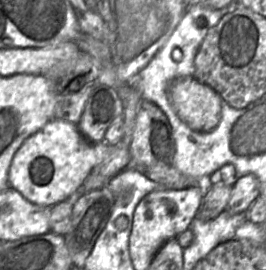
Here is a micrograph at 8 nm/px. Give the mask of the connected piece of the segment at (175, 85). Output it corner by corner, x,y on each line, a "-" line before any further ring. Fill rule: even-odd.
195,77
175,79
169,86
168,95
179,118
191,129
210,132
219,124
222,97

